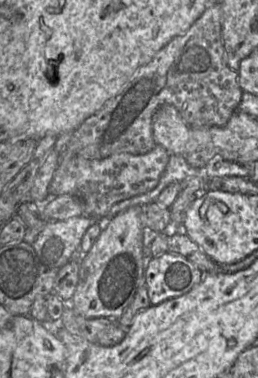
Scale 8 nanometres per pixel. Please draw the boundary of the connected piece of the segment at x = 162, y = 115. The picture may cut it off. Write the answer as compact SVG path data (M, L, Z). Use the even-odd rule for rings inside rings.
M173 105L159 107L152 118L153 137L156 144L163 146L169 154L186 152L191 128Z

